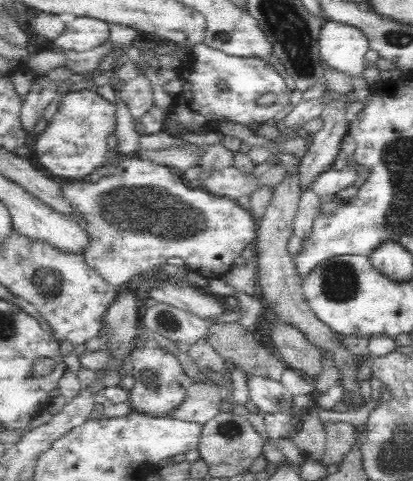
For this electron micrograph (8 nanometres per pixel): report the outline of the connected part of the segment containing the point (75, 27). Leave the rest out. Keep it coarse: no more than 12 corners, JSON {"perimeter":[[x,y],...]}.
{"perimeter":[[75,17],[53,44],[82,53],[105,45],[109,23]]}

